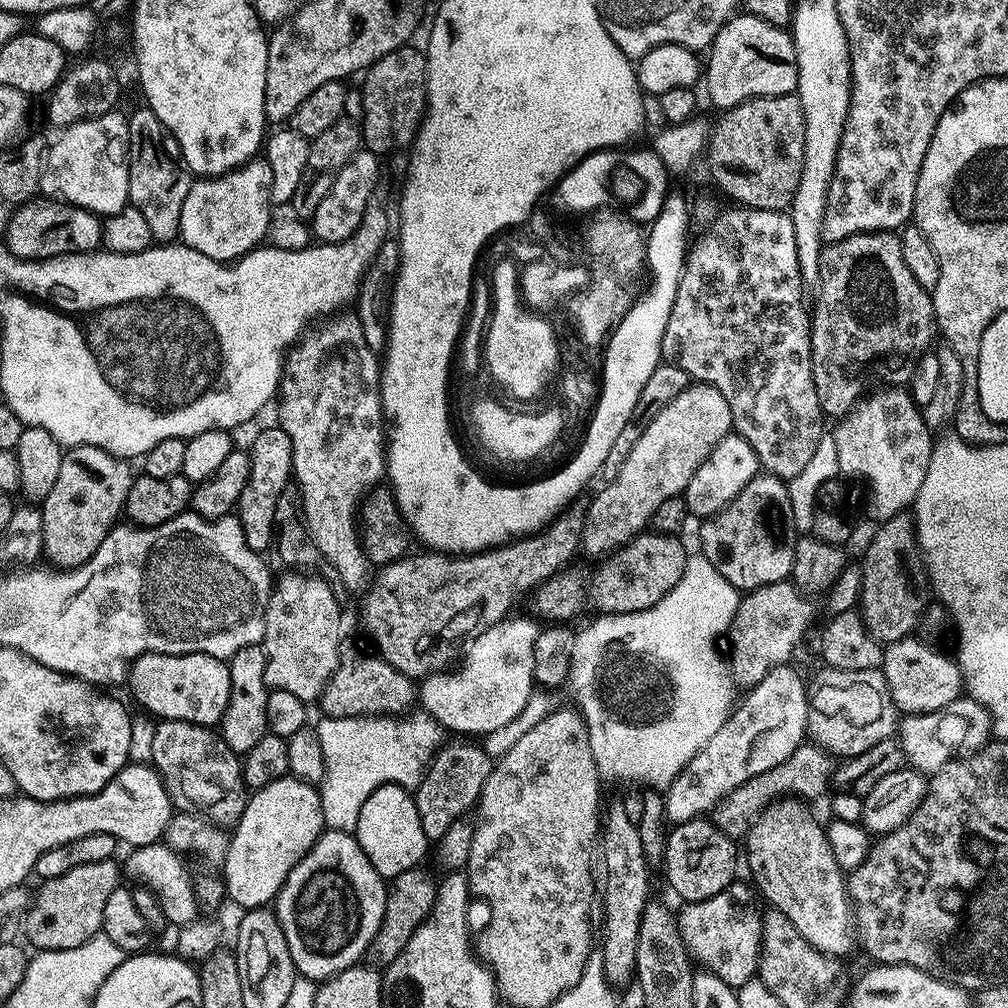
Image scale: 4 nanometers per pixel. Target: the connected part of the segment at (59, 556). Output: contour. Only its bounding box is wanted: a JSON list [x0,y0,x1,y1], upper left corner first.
[40,444,134,569]

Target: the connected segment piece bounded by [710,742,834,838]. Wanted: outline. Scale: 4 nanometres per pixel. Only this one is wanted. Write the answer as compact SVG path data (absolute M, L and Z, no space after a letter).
M803 742L784 762L757 774L743 782L729 796L711 810L710 819L718 830L733 838L747 837L753 822L767 810L773 802L785 798L799 798L801 801L816 800L834 784L833 757L815 742Z

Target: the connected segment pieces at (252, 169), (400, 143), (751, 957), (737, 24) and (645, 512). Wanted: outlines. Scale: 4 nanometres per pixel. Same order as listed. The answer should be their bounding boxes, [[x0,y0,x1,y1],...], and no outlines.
[[179,158,274,260],[359,46,428,158],[678,882,764,990],[706,14,798,110],[580,383,732,558]]

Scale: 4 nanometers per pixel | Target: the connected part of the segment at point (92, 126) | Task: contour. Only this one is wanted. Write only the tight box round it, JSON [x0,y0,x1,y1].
[40,110,129,218]

